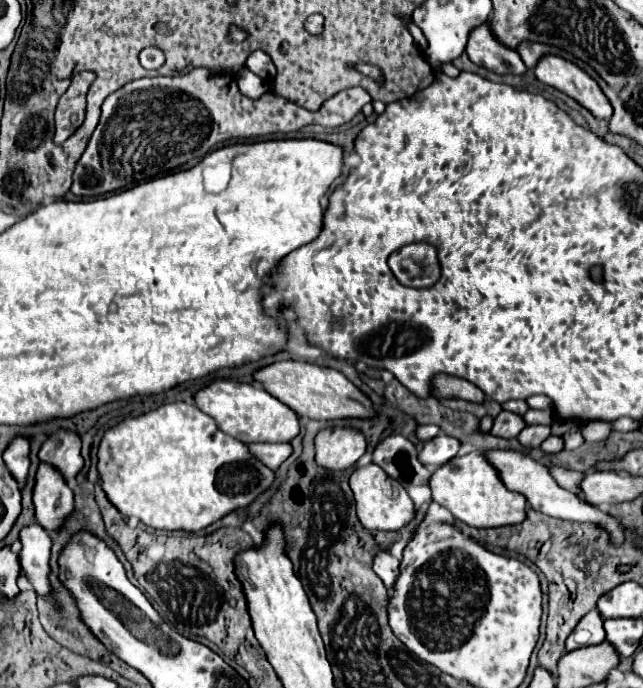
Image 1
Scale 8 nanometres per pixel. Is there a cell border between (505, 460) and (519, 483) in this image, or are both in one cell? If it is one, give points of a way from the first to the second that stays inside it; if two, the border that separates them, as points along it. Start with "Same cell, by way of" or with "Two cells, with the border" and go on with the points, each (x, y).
Same cell, by way of (515, 468)

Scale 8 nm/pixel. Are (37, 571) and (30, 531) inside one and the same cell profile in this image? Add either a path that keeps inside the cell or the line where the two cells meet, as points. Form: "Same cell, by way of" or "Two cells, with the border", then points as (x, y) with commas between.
Same cell, by way of (43, 568)

